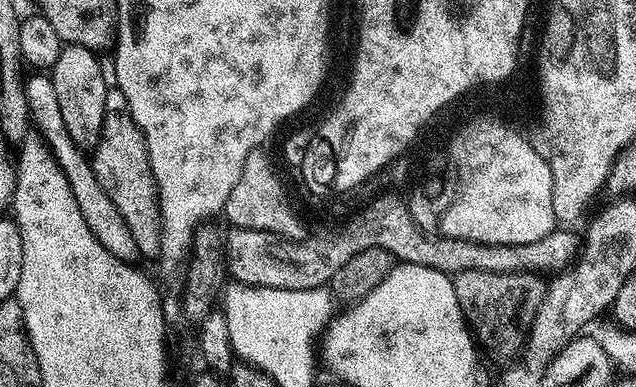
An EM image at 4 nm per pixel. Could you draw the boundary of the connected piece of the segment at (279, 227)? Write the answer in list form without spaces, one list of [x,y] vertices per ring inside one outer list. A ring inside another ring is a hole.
[[[264,150],[251,152],[242,166],[242,174],[230,190],[228,201],[224,203],[223,219],[226,218],[231,227],[249,228],[250,230],[266,230],[288,240],[303,240],[306,236],[304,224],[298,213],[292,209],[293,201],[286,191],[285,181],[280,181],[276,168]]]

